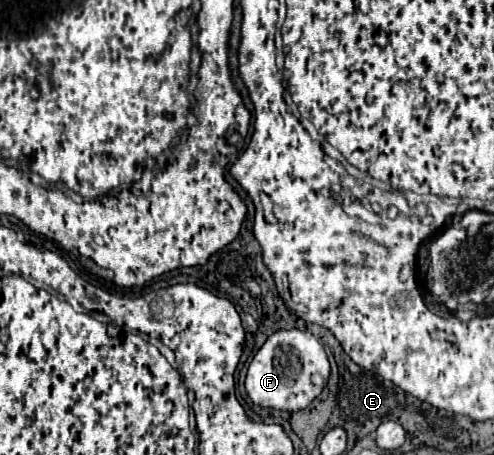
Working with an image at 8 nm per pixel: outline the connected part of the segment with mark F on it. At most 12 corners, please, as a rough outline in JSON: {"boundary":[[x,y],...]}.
{"boundary":[[274,332],[248,366],[254,404],[296,412],[326,386],[324,346]]}

